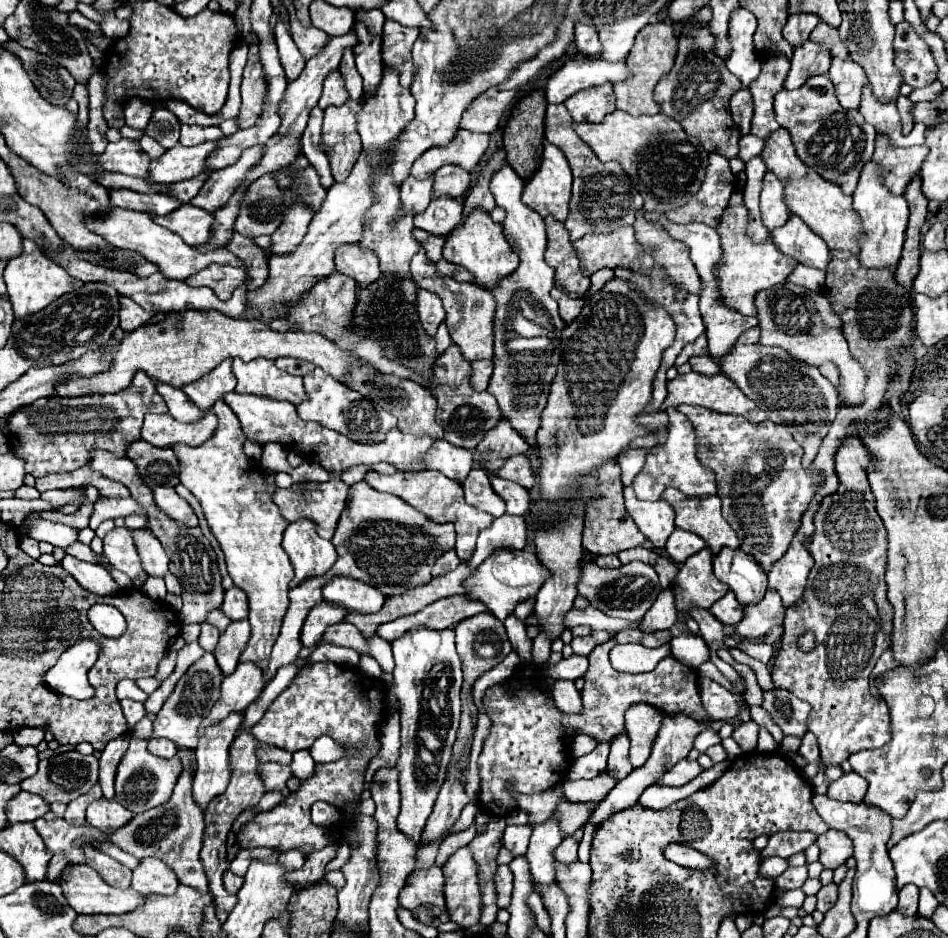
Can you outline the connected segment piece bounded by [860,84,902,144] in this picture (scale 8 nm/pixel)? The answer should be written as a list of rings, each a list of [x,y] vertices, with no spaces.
[[[870,84],[864,86],[862,102],[860,102],[860,112],[862,112],[862,116],[872,126],[876,126],[878,132],[888,134],[894,144],[900,144],[900,138],[902,138],[902,122],[900,122],[898,108],[896,108],[894,102],[880,104],[880,100],[876,100]]]

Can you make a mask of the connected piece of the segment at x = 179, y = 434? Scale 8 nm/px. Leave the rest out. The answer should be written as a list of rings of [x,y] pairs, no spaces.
[[[204,412],[204,416],[196,422],[184,424],[174,420],[170,414],[148,414],[142,426],[142,438],[158,448],[168,448],[170,444],[188,444],[200,446],[206,442],[216,430],[216,414]]]

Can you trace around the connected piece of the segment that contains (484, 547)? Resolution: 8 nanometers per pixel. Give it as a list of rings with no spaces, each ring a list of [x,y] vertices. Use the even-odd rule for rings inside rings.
[[[504,514],[500,518],[494,518],[492,524],[478,534],[476,548],[466,562],[468,562],[468,568],[476,570],[486,560],[488,554],[492,554],[500,548],[522,550],[524,546],[526,546],[526,522],[524,522],[524,518]]]

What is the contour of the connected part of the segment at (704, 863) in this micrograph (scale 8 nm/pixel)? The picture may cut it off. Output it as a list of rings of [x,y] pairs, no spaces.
[[[670,844],[666,850],[664,850],[664,856],[680,866],[686,866],[686,868],[692,868],[692,870],[712,870],[714,868],[714,860],[690,846],[684,846],[684,844]]]

